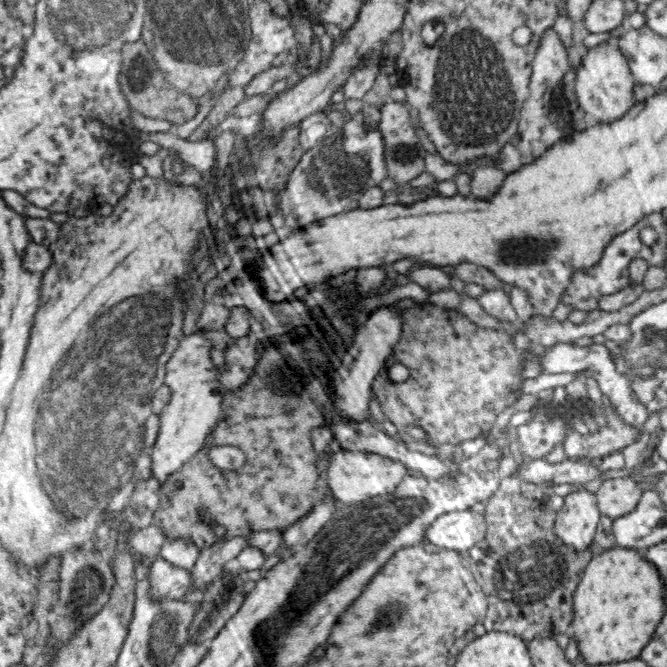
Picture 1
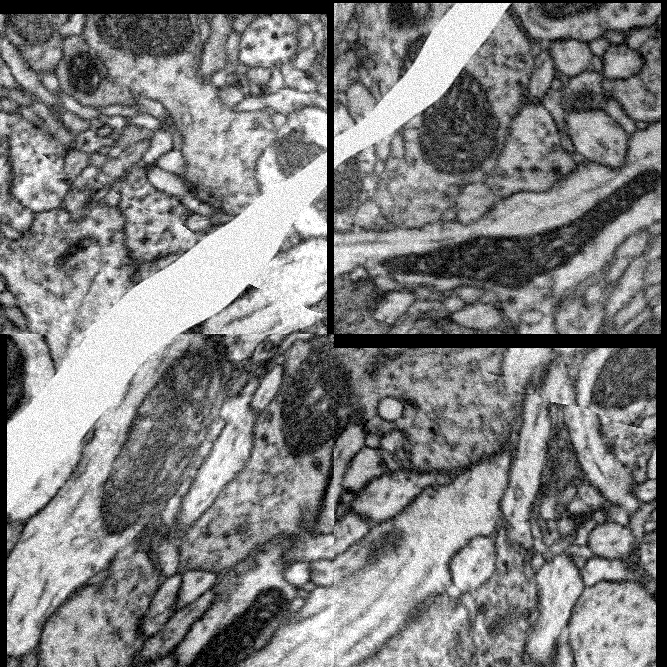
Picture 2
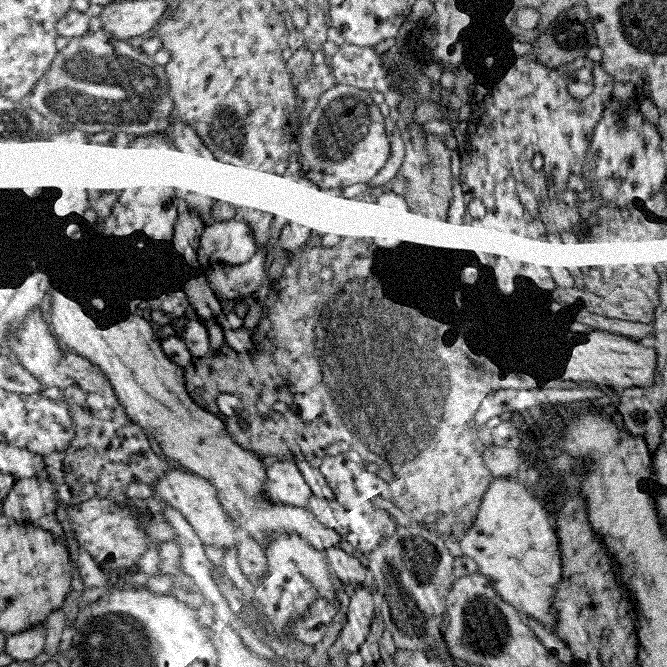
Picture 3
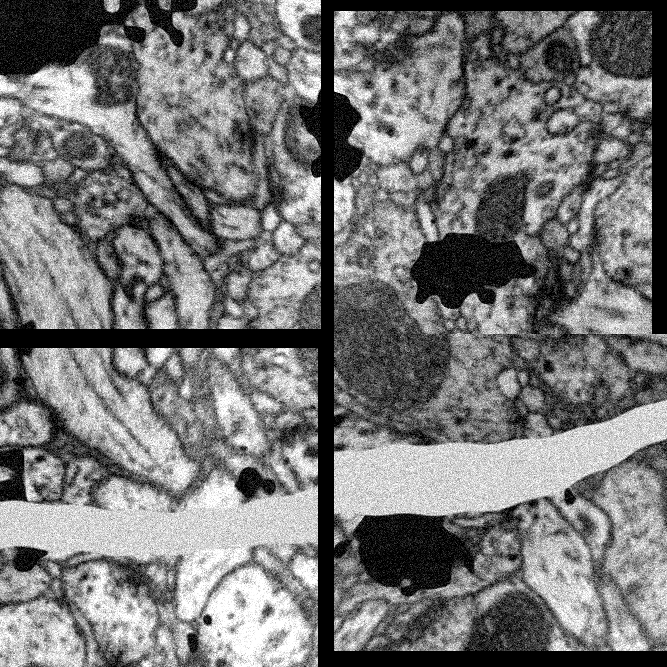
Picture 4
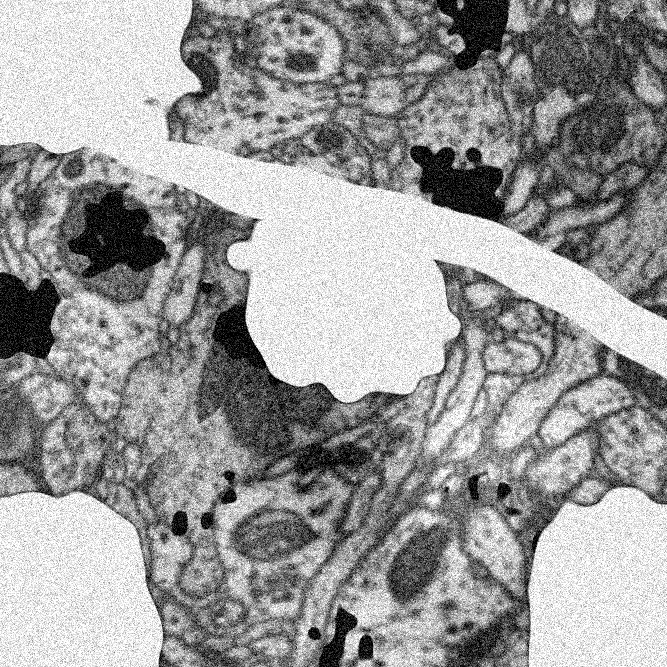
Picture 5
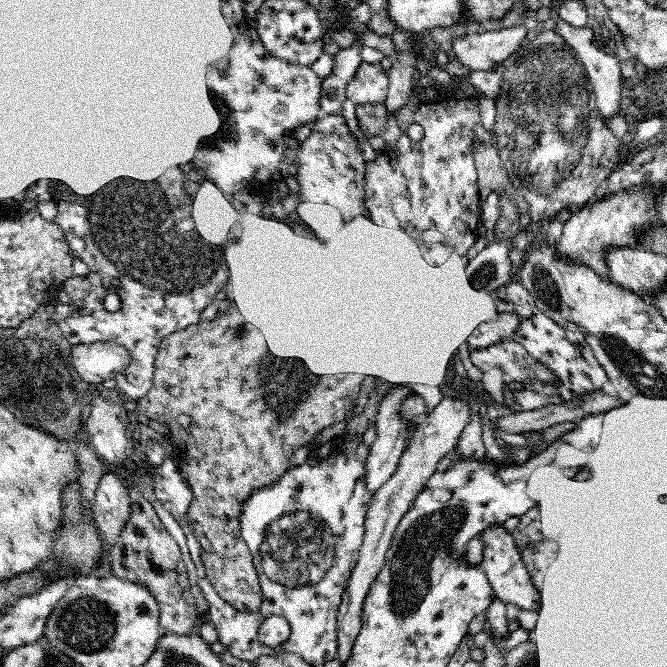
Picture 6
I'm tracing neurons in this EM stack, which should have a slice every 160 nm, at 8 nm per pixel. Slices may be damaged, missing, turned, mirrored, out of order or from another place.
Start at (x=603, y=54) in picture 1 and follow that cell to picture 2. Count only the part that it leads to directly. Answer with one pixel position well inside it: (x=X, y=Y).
(x=599, y=139)

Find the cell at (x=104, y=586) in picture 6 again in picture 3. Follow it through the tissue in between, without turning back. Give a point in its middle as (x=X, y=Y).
(x=515, y=549)

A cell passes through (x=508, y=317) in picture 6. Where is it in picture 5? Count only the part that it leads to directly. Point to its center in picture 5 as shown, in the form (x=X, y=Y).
(x=450, y=377)

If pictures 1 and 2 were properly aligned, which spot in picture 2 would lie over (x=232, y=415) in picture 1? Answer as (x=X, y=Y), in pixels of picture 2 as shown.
(x=277, y=434)

